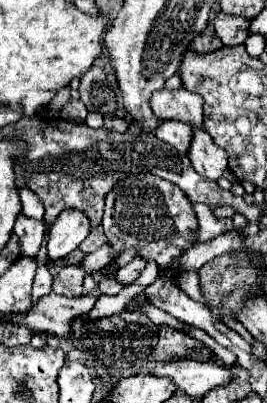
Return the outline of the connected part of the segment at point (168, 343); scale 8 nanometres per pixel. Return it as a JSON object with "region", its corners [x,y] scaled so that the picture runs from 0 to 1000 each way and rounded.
{"region":[[[629,806],[592,811],[592,851],[569,866],[569,891],[629,896],[644,886],[704,886],[704,866],[772,861],[757,846],[712,836],[689,816],[652,816]]]}

